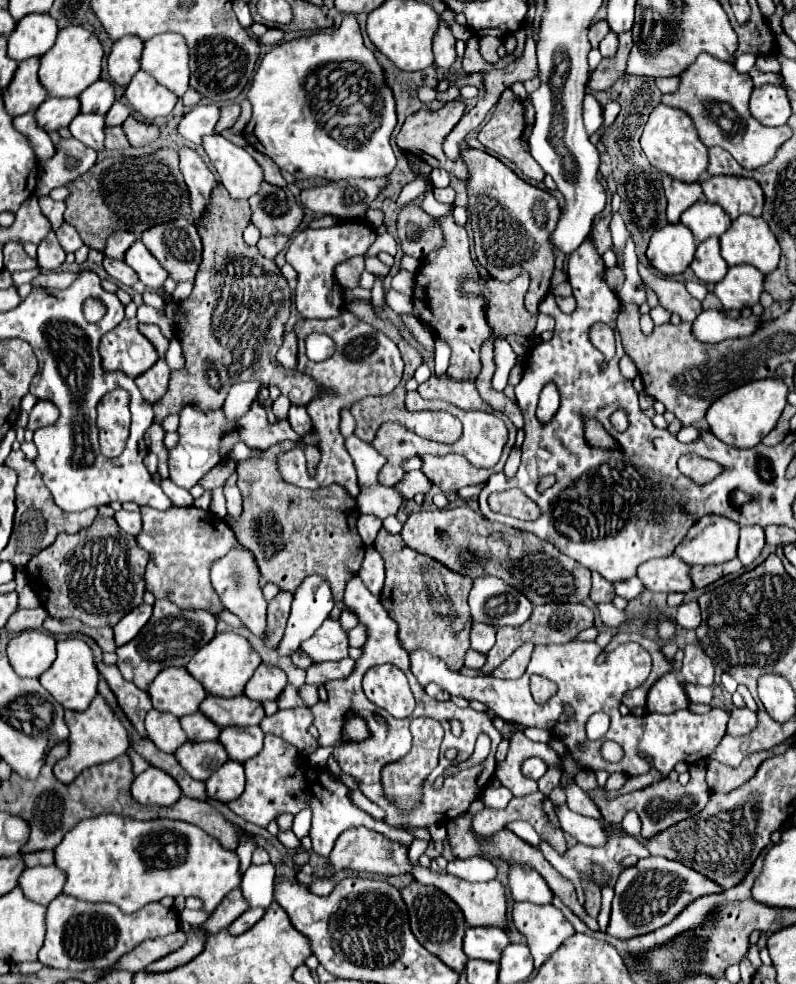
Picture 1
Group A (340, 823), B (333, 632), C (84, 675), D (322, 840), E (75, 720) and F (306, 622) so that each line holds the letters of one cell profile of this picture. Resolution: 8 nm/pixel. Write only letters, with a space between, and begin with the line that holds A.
A D
B
C
E
F

